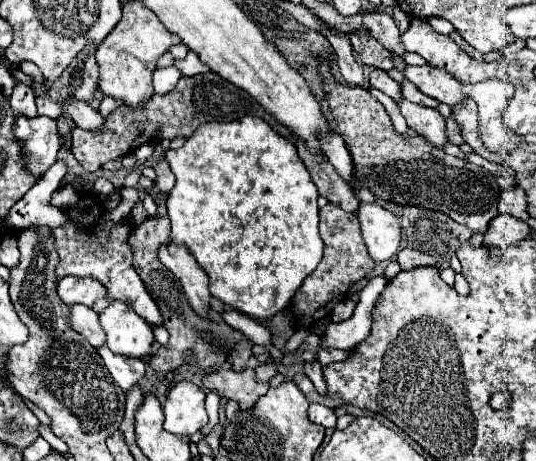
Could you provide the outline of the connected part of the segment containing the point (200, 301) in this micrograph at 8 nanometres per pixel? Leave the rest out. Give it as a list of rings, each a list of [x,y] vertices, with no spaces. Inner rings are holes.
[[[166,244],[160,248],[160,260],[162,264],[174,272],[174,276],[180,278],[184,294],[190,302],[190,306],[196,310],[198,316],[204,320],[210,320],[210,288],[208,288],[208,276],[204,270],[196,264],[196,260],[186,252],[186,248],[176,244]]]

